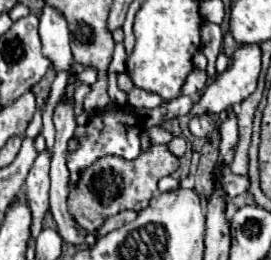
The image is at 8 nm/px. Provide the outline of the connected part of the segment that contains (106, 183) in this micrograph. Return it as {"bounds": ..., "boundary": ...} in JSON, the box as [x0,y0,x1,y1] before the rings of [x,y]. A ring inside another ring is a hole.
{"bounds":[68,126,180,234],"boundary":[[[162,126],[146,128],[146,132],[150,136],[150,146],[136,160],[126,162],[118,156],[106,156],[94,164],[92,180],[80,180],[78,186],[70,190],[68,212],[86,232],[96,234],[96,230],[108,216],[114,216],[122,210],[138,210],[142,204],[146,204],[152,198],[152,194],[156,192],[158,180],[178,170],[180,162],[168,150],[168,142],[174,136]]]}

